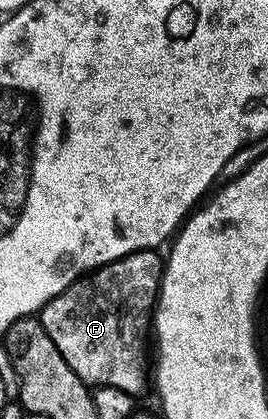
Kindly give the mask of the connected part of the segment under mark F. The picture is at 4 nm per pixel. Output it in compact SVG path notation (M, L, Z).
M158 252L150 253L134 253L125 259L121 259L112 265L106 265L103 269L97 269L94 273L83 278L73 287L69 287L61 295L57 295L57 299L53 299L43 308L41 320L45 331L49 335L49 339L53 339L53 343L57 343L57 351L61 351L61 355L65 358L65 363L69 363L69 367L73 367L73 371L79 376L88 387L95 389L116 389L117 391L125 391L132 395L139 395L143 388L148 388L149 373L143 370L143 340L148 340L149 330L153 325L153 314L155 311L155 303L159 300L159 288L163 282L163 270L165 268L164 258Z

